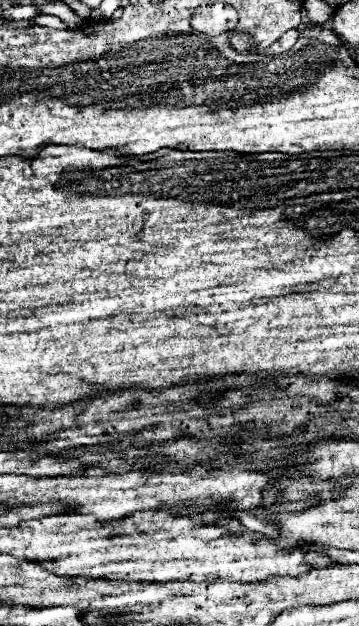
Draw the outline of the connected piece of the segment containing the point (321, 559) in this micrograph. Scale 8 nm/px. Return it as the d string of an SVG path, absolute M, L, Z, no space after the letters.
M308 550L304 552L304 560L310 568L332 568L332 566L340 566L338 562L334 562L328 554L324 552L316 552L316 550Z

